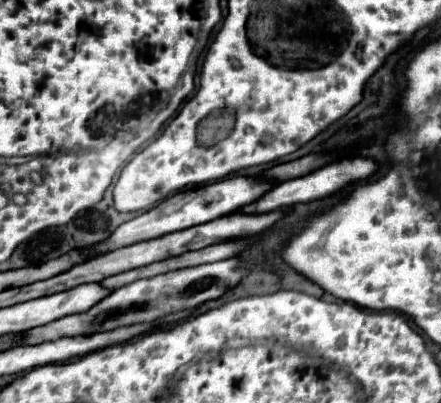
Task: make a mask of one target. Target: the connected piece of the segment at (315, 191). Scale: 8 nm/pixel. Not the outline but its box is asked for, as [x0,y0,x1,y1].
[238,157,376,215]

